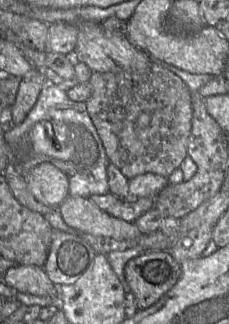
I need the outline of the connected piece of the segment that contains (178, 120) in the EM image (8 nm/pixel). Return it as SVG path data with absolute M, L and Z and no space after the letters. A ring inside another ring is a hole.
M151 63L145 72L92 72L89 84L92 94L86 101L86 107L104 146L109 162L122 174L133 177L153 173L165 178L177 168L187 156L188 138L193 117L192 92L184 81L167 69ZM141 113L150 114L150 123L144 129L138 129L136 120Z

